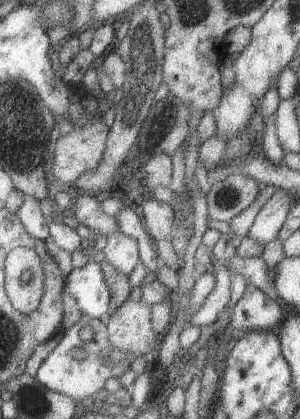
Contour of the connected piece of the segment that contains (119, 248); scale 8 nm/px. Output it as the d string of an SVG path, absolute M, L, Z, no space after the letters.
M120 231L106 237L102 252L109 266L123 276L129 276L139 263L137 242Z

